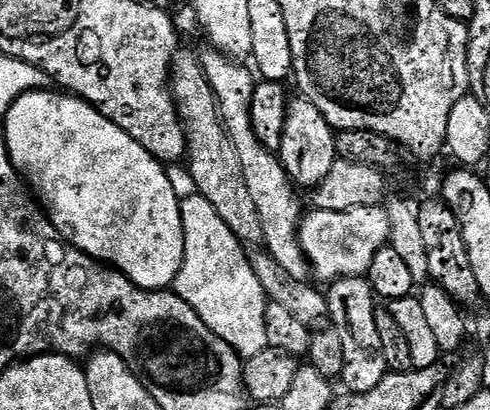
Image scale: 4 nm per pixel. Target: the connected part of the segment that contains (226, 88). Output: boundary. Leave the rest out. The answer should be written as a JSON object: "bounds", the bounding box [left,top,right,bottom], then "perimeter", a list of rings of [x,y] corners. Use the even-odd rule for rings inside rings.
{"bounds":[200,50,311,280],"perimeter":[[[213,50],[203,51],[200,63],[202,73],[208,78],[214,97],[218,100],[222,125],[226,127],[232,146],[236,146],[236,154],[244,170],[244,182],[248,182],[248,191],[252,193],[252,202],[256,202],[256,214],[260,214],[260,226],[264,228],[262,244],[289,274],[296,279],[306,280],[311,275],[311,266],[298,241],[298,226],[302,222],[304,207],[298,201],[296,185],[284,170],[281,160],[257,140],[252,128],[250,102],[256,85],[255,73],[242,65],[245,63]]]}

